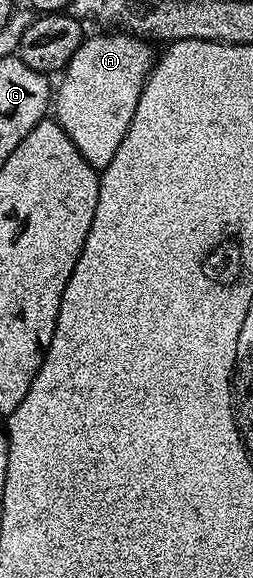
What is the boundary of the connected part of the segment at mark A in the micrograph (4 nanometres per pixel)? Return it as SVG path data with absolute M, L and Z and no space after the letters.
M134 33L125 34L83 38L80 49L72 53L72 61L68 61L65 71L61 72L62 84L59 87L57 84L56 98L52 103L53 118L64 129L64 133L68 133L72 145L80 149L80 157L84 157L84 161L96 169L108 166L112 157L116 157L116 149L120 149L120 141L124 141L124 133L128 133L132 125L136 105L140 105L140 93L150 75L150 68L156 62L155 52L150 52L151 44L145 38Z

